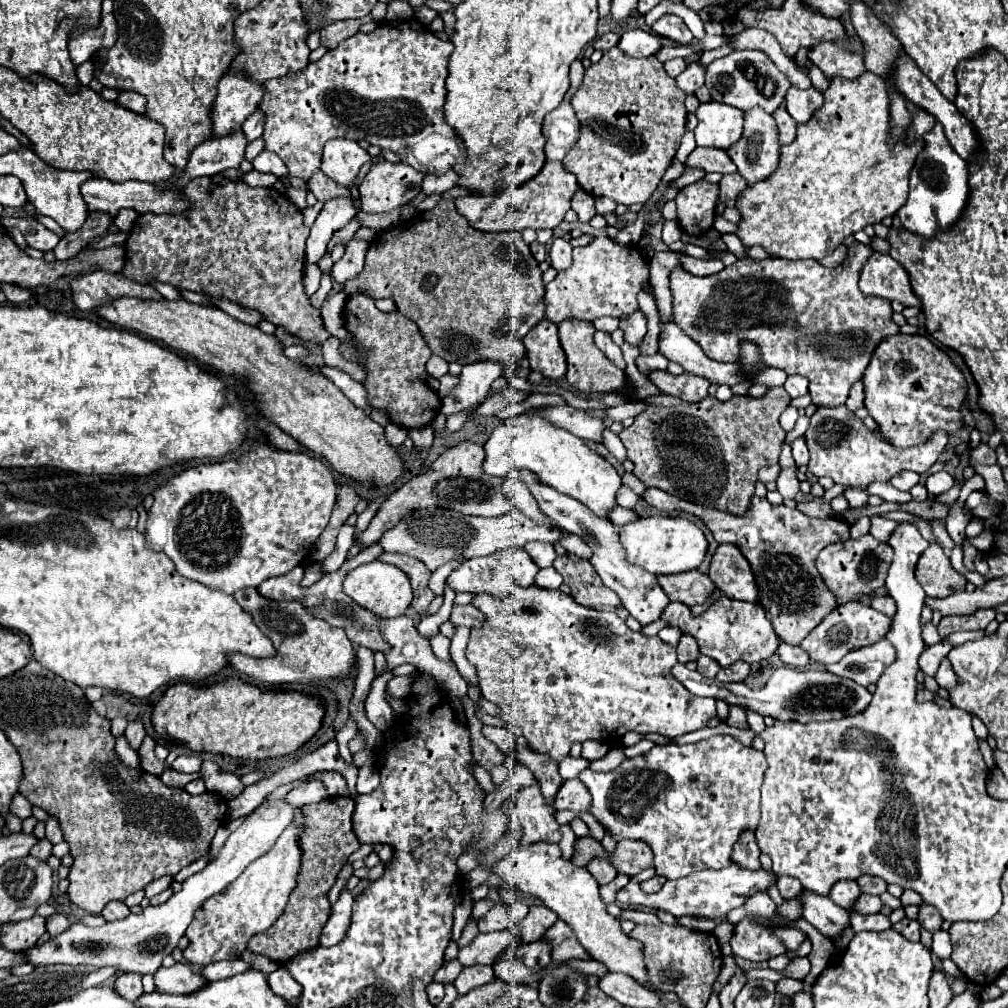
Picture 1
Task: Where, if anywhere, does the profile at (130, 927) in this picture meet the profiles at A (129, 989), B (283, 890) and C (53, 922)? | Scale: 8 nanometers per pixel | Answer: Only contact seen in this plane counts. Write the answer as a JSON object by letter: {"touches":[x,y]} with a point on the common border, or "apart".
{"A":{"touches":[131,972]},"B":{"touches":[240,874]},"C":{"touches":[62,932]}}

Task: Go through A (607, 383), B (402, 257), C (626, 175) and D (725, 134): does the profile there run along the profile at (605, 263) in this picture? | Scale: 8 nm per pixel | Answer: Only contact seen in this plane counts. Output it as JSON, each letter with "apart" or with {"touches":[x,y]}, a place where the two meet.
{"A":{"touches":[575,319]},"B":{"touches":[543,300]},"C":"apart","D":"apart"}

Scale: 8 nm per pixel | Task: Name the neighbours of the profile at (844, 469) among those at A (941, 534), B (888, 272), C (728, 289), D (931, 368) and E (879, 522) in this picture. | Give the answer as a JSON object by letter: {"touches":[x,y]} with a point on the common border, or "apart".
{"A":"apart","B":"apart","C":{"touches":[831,405]},"D":{"touches":[911,445]},"E":"apart"}

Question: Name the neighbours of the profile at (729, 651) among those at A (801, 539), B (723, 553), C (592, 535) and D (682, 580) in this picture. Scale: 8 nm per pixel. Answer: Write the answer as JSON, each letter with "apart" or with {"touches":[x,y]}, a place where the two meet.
{"A":{"touches":[769,620]},"B":{"touches":[739,599]},"C":{"touches":[664,610]},"D":{"touches":[681,603]}}

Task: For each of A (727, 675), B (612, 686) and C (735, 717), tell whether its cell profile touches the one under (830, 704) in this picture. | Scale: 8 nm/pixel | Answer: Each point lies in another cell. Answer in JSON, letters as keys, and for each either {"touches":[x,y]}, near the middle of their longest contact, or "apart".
{"A":{"touches":[728,681]},"B":{"touches":[686,687]},"C":{"touches":[738,707]}}

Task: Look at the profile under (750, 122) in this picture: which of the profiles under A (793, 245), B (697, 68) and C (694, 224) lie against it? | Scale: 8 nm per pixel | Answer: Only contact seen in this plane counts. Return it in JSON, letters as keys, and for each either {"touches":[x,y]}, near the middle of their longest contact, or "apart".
{"A":{"touches":[771,173]},"B":"apart","C":"apart"}

